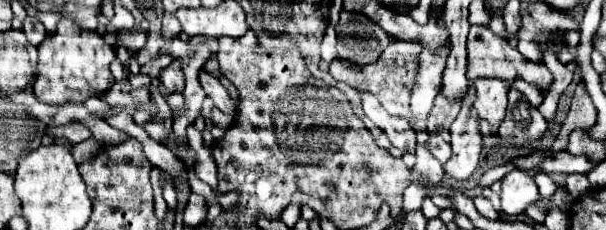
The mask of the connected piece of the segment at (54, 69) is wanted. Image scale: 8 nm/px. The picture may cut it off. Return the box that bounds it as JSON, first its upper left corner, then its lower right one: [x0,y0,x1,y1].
[34,18,116,104]

